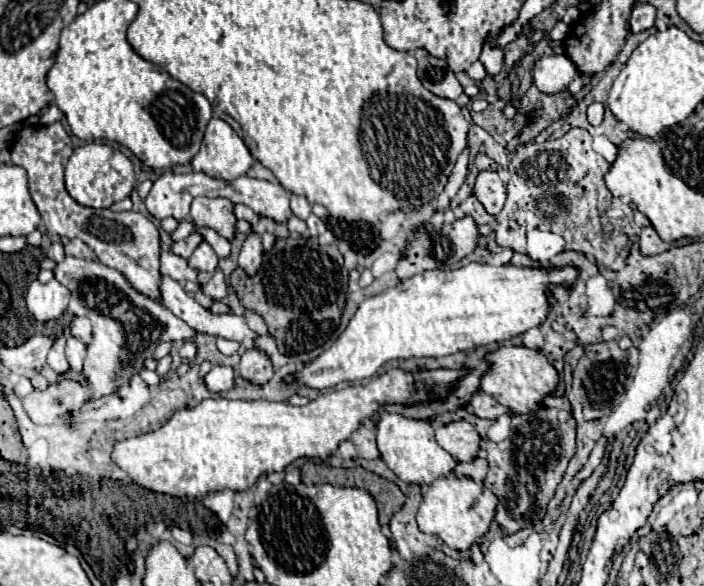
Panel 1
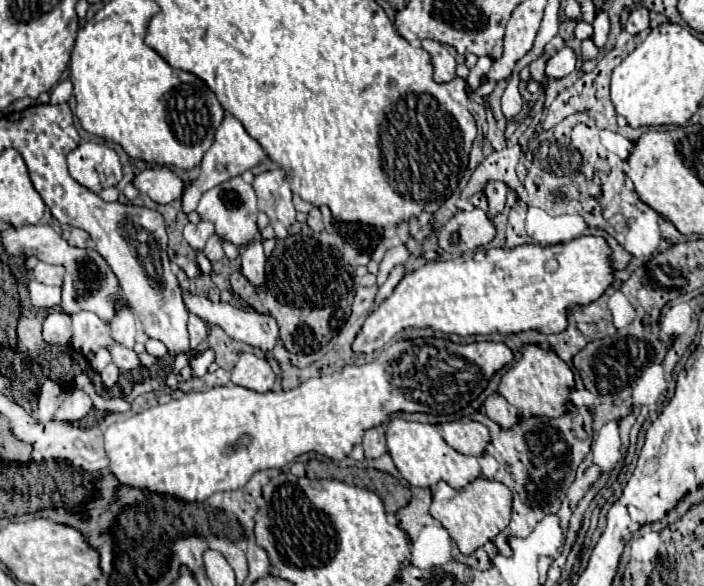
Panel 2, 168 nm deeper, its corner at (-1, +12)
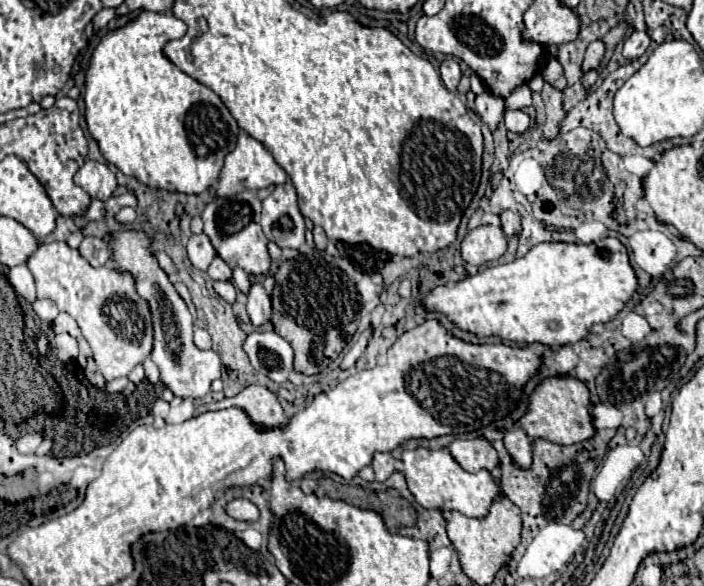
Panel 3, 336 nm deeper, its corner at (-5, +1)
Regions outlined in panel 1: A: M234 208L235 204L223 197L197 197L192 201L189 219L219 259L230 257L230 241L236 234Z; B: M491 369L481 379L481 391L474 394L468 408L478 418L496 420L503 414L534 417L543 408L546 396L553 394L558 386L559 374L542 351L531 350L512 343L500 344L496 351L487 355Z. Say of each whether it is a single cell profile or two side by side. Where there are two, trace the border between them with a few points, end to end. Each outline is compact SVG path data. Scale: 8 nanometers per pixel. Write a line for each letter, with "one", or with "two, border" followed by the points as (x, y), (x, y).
A: two, border (197, 228), (209, 227), (229, 241)
B: two, border (481, 391), (501, 403), (511, 414)

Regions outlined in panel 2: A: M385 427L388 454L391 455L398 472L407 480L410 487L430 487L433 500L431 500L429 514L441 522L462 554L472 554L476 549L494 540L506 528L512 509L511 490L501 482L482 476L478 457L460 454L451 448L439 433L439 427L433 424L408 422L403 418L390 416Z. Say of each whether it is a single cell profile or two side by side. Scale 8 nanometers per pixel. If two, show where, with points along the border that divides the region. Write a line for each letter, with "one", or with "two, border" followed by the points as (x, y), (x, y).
A: two, border (480, 475), (471, 479), (463, 487), (453, 487), (444, 480), (440, 480), (430, 487)

